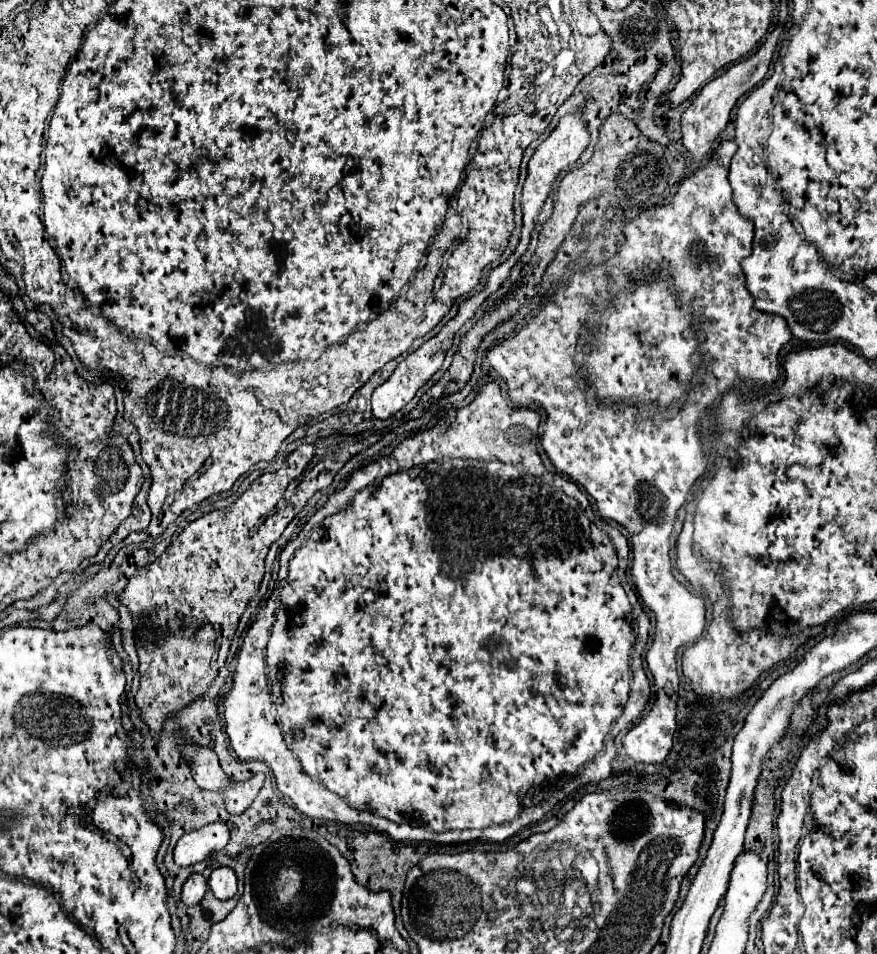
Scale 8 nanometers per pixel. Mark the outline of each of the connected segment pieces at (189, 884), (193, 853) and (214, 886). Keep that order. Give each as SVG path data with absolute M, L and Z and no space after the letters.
M190 874L190 878L182 884L182 902L186 906L194 906L204 898L206 878L202 874Z
M212 822L208 826L186 832L174 848L174 860L178 866L192 866L202 862L210 854L222 850L228 844L228 838L230 830L224 822Z
M220 866L216 870L212 870L210 878L208 878L208 888L212 890L212 894L218 900L228 900L236 894L236 874L232 868L228 866Z

